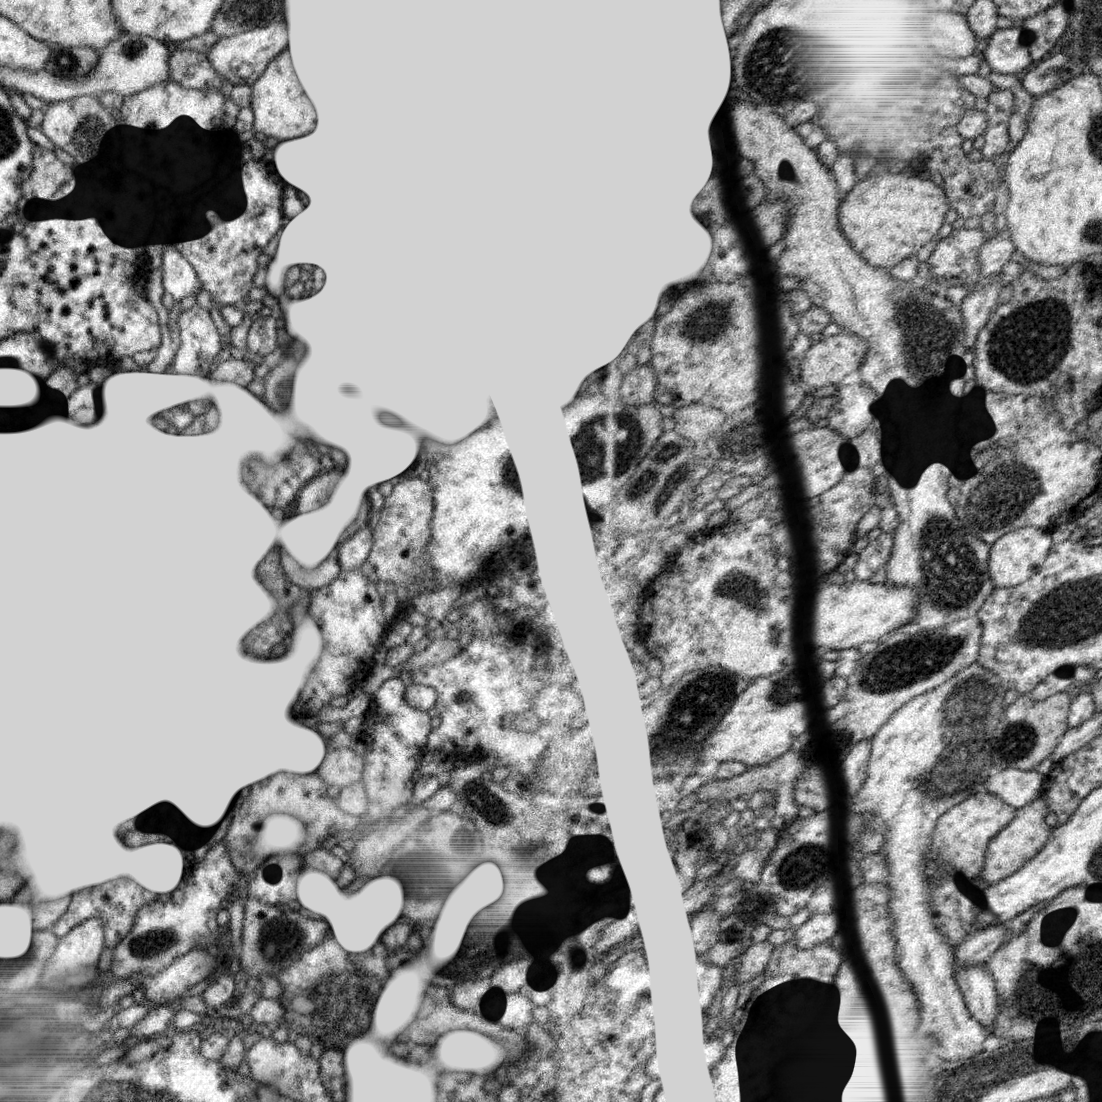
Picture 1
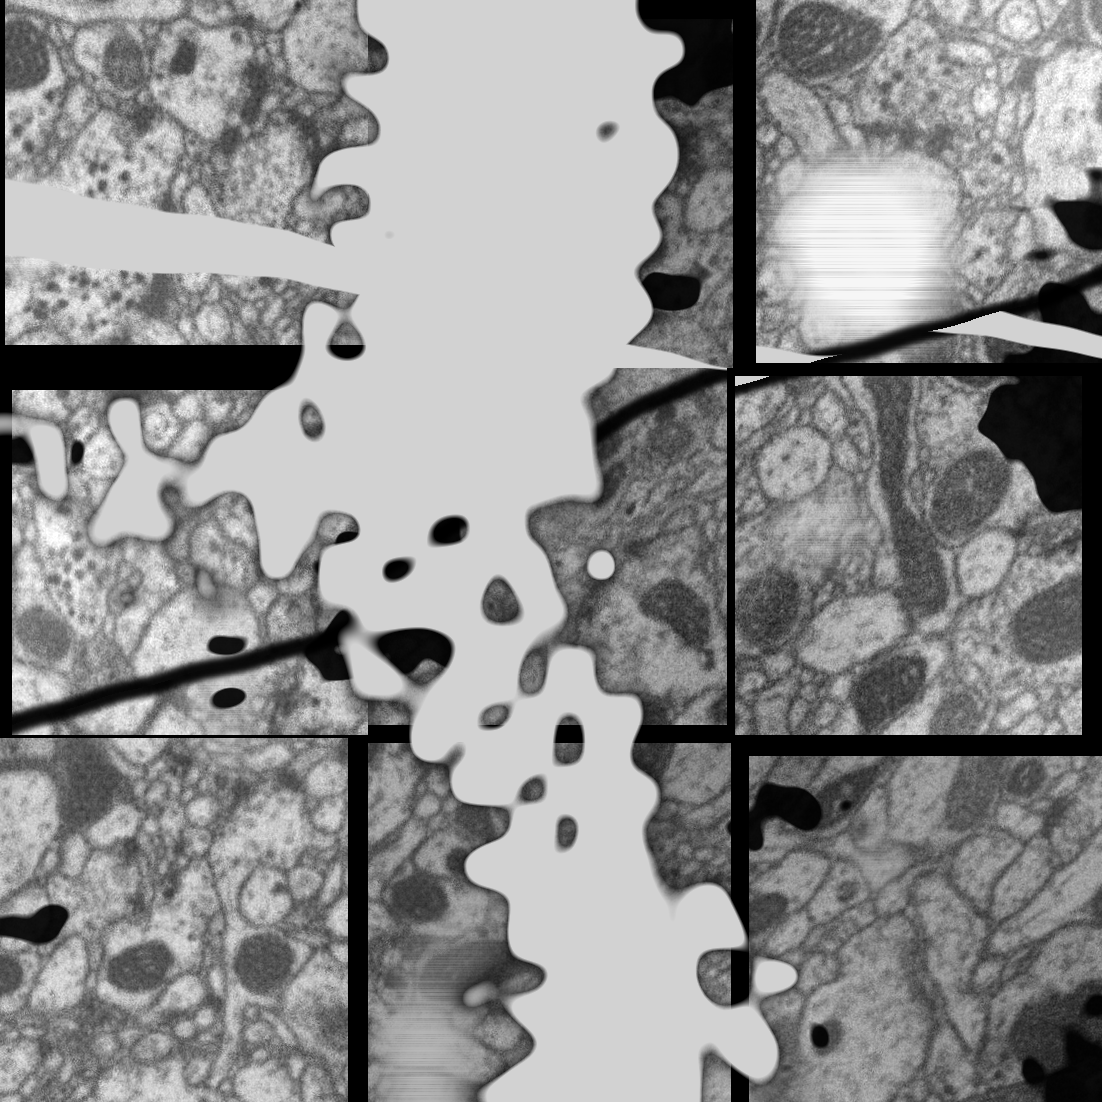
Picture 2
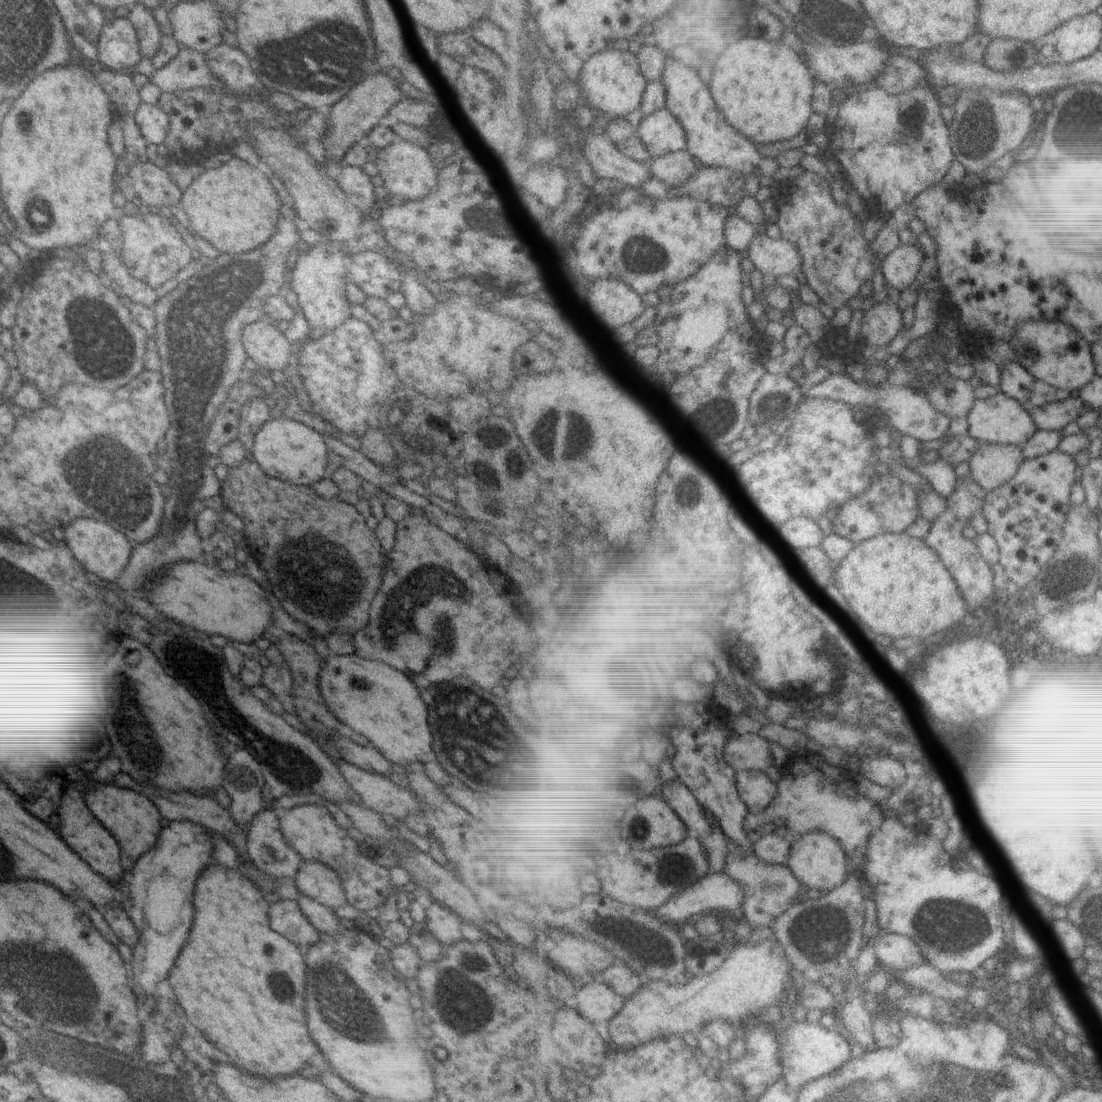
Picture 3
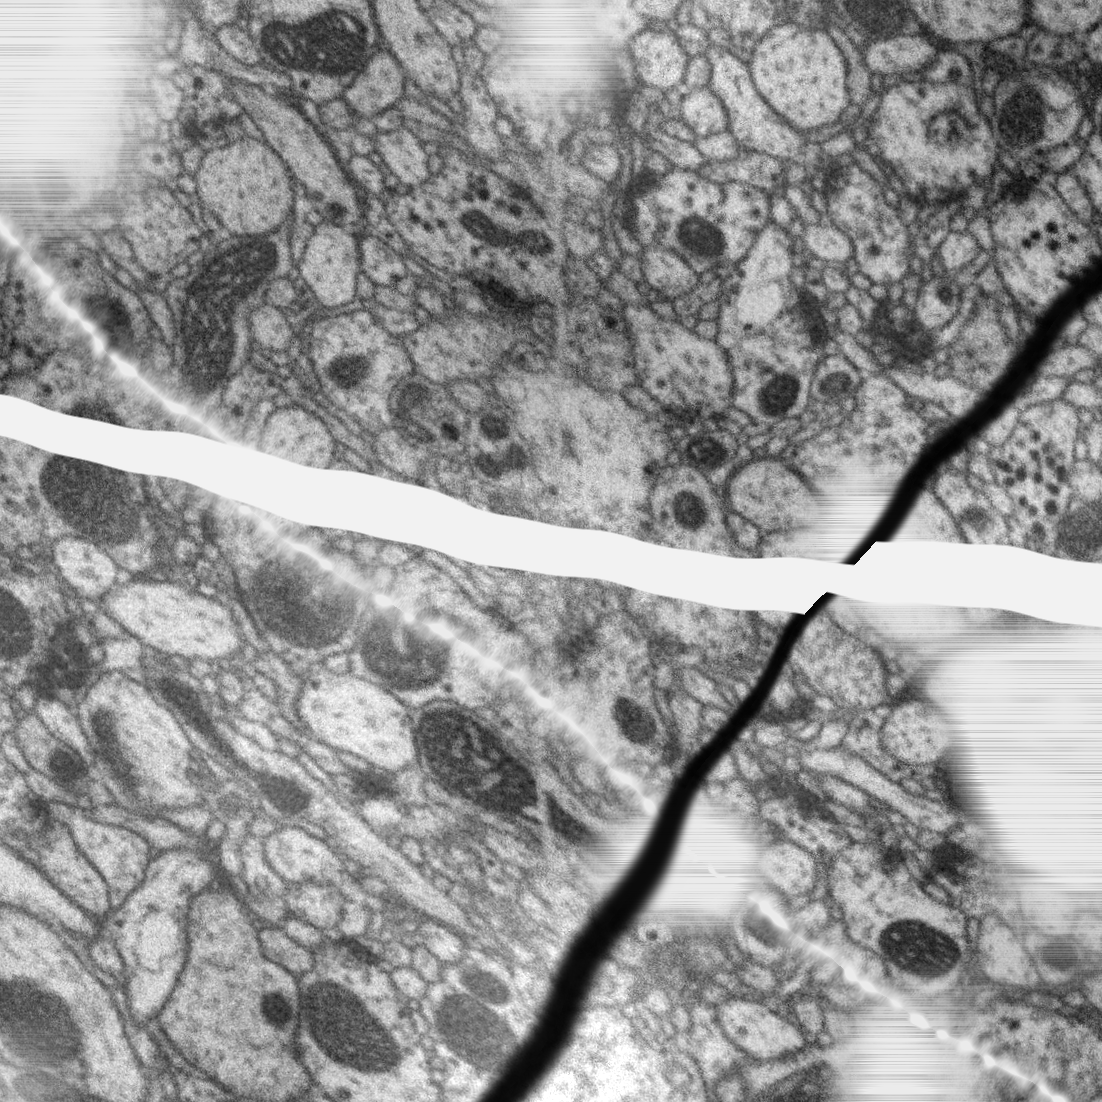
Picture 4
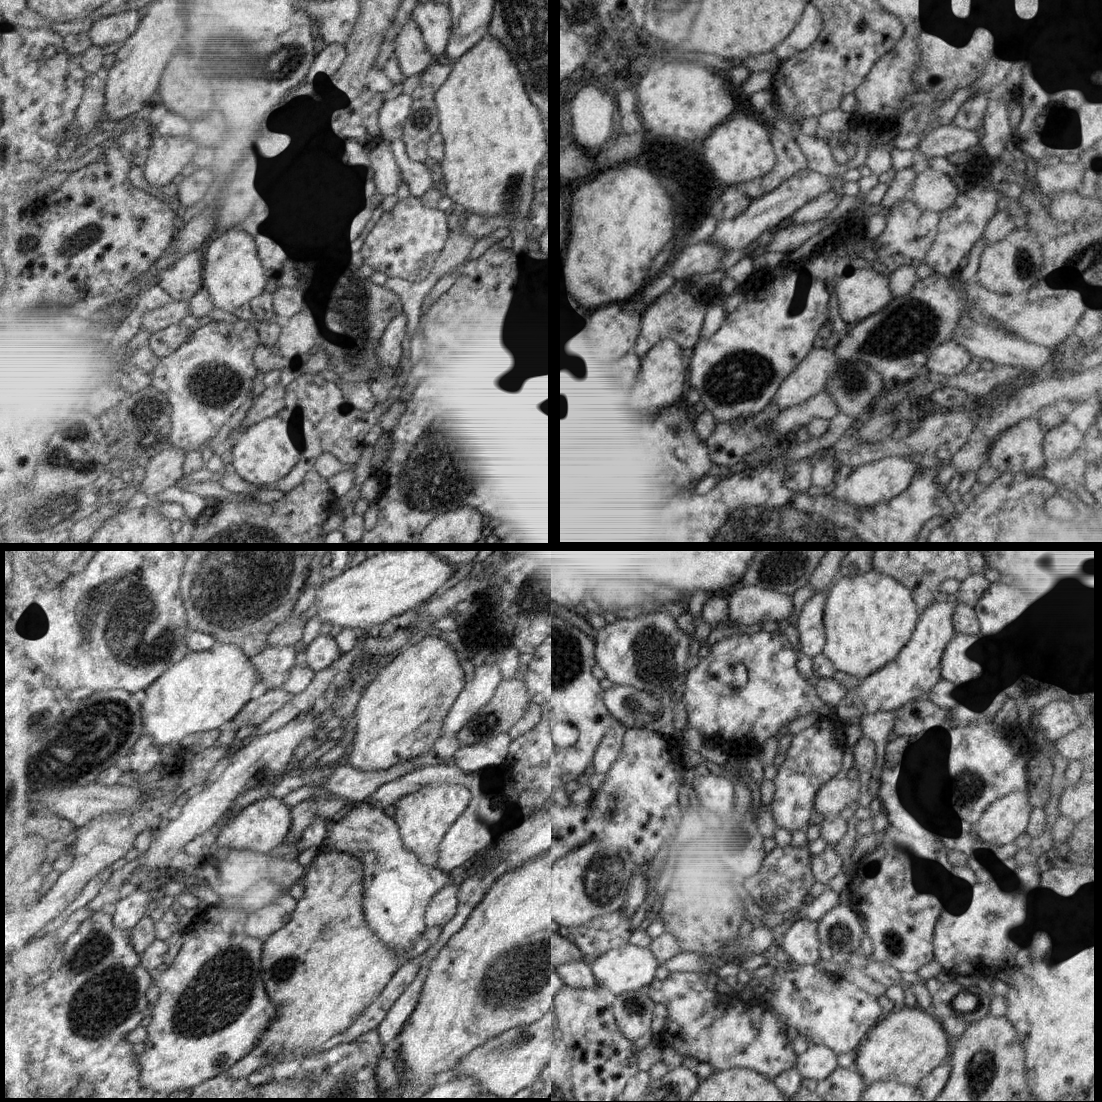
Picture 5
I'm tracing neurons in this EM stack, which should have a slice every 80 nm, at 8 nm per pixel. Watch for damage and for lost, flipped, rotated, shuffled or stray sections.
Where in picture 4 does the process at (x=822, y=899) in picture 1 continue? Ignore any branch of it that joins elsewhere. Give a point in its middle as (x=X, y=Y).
(x=314, y=904)

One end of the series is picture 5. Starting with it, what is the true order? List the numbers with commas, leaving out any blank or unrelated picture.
5, 4, 3, 2, 1

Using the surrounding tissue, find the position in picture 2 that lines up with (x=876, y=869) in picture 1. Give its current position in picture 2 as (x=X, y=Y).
(x=889, y=908)

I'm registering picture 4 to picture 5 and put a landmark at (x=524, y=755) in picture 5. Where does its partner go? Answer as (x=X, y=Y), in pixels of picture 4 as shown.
(x=19, y=793)

